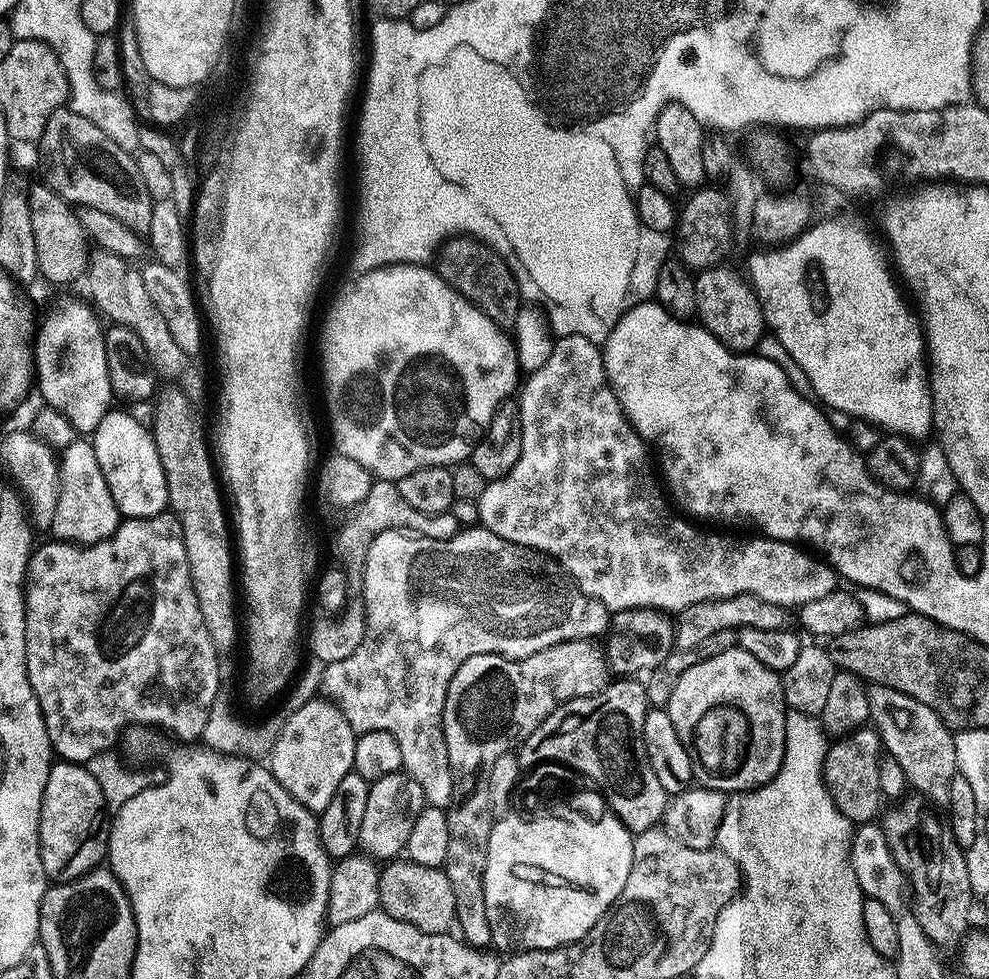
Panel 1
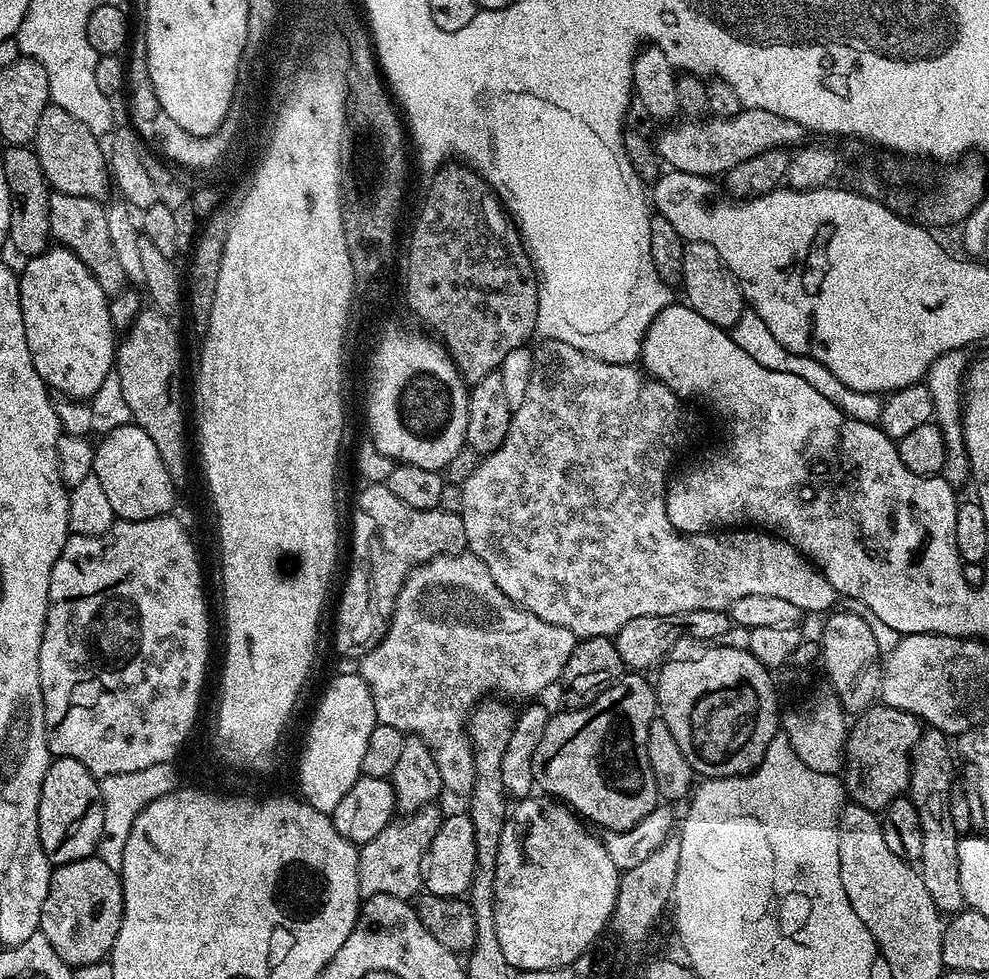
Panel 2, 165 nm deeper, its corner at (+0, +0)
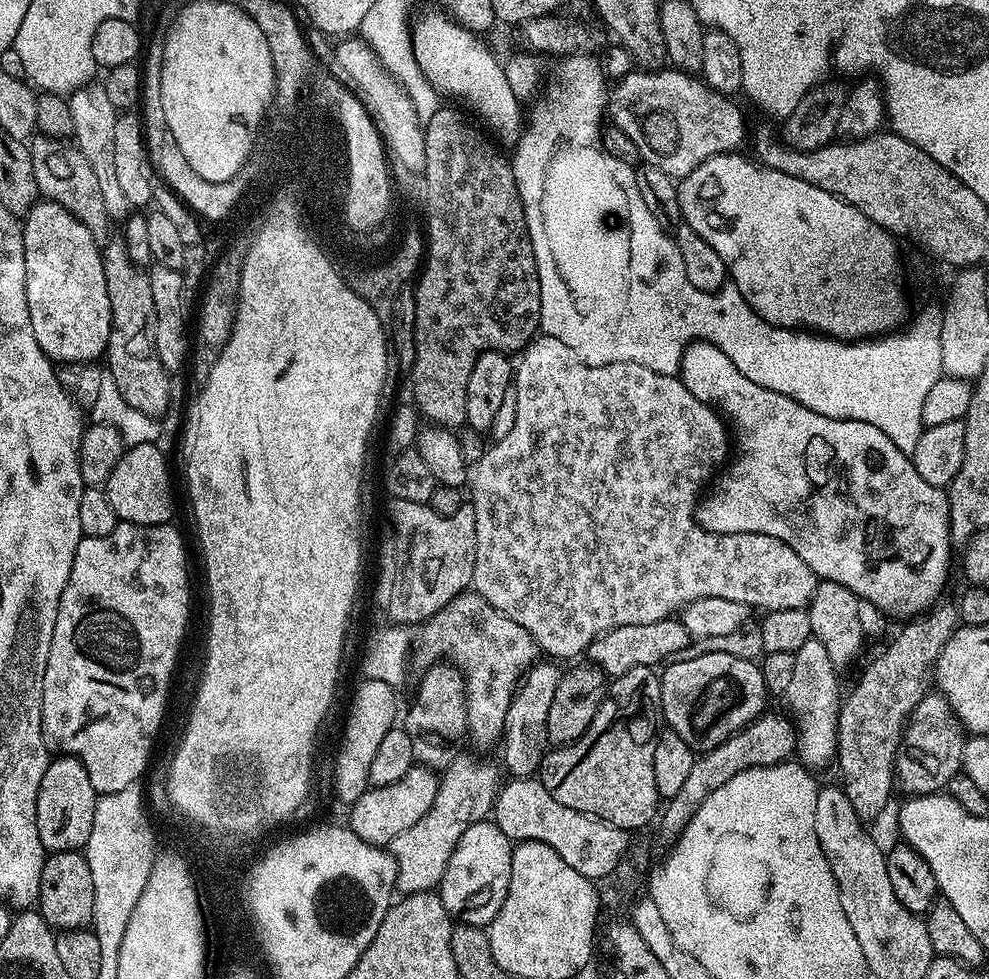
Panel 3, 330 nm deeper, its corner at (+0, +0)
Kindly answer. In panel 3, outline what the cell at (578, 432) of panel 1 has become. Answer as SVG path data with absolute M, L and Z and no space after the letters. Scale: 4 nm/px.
M540 334L519 353L518 363L514 368L514 389L517 392L517 413L510 434L497 439L492 444L493 448L492 445L485 447L484 457L470 472L470 503L474 510L476 527L476 557L471 587L479 596L486 598L486 602L494 606L494 610L506 614L506 618L518 622L522 630L529 632L537 649L543 655L544 652L548 655L545 657L560 661L568 660L579 652L580 655L587 653L588 647L603 632L609 632L618 626L667 620L675 617L687 604L698 598L730 598L730 602L742 602L749 609L760 608L759 610L770 612L807 608L816 592L818 578L810 570L810 566L806 566L806 562L802 562L802 558L798 558L798 554L794 554L794 550L786 546L786 542L766 534L707 532L696 521L696 505L701 499L702 489L717 475L721 467L720 459L727 452L729 455L730 436L726 431L725 421L716 409L698 402L698 398L694 398L694 394L690 394L690 390L686 390L686 386L676 376L646 370L646 366L638 366L638 362L618 362L606 366L583 364L578 354L570 350L570 346L558 342L558 338Z

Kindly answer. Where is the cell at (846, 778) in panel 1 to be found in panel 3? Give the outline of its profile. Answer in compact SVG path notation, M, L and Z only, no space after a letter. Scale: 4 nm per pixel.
M939 690L929 691L928 695L914 706L908 716L908 722L902 733L902 747L896 753L894 780L912 796L928 796L931 792L947 789L950 778L961 775L962 748L966 739L966 731L959 718L952 712L951 704Z

